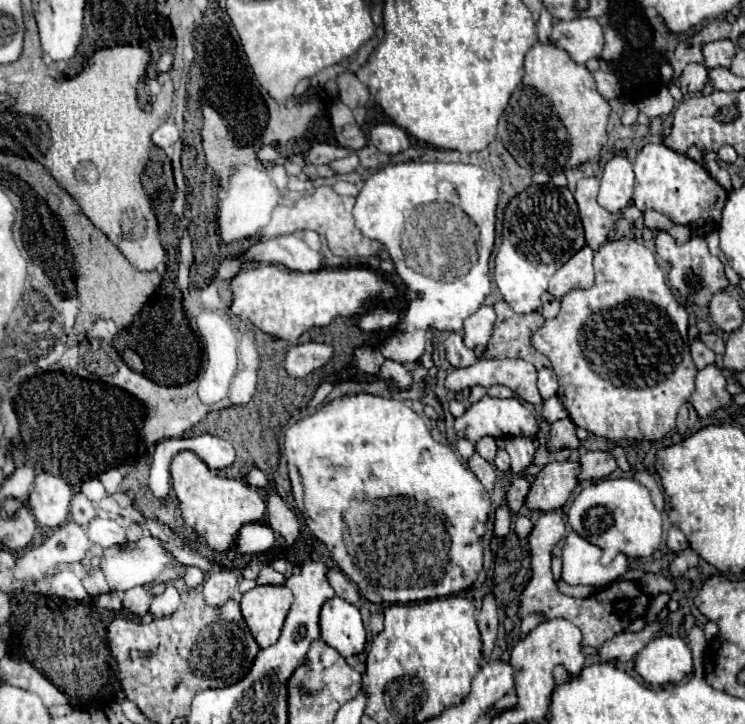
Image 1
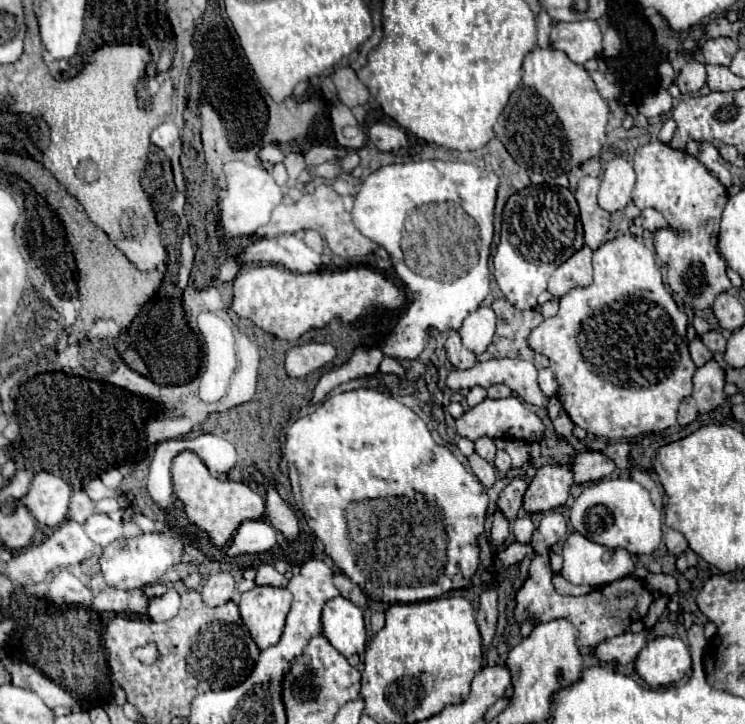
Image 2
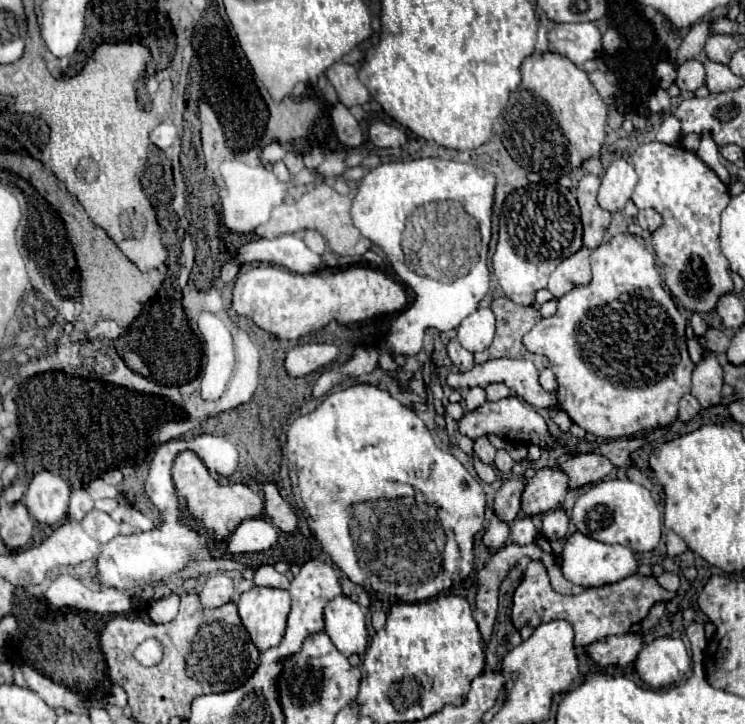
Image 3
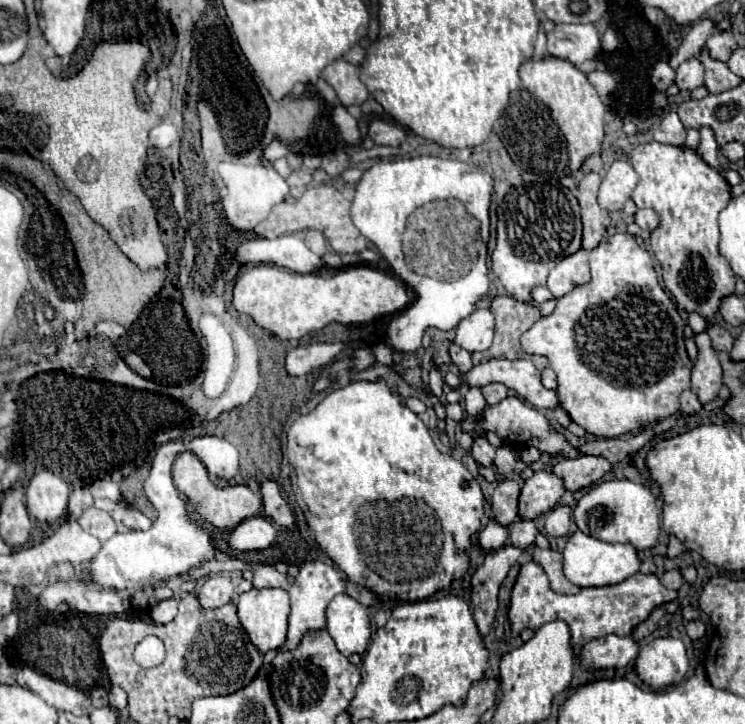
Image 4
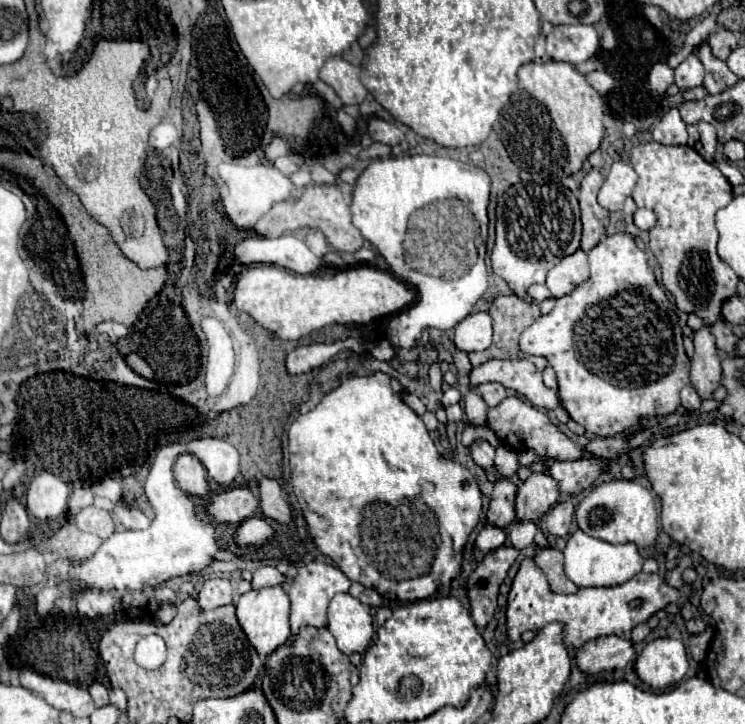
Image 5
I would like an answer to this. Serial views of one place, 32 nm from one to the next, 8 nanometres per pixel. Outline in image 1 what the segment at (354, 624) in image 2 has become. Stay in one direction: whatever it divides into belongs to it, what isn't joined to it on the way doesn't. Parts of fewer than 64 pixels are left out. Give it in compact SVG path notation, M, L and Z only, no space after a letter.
M338 596L326 600L320 612L320 640L344 658L362 654L366 630L358 608Z

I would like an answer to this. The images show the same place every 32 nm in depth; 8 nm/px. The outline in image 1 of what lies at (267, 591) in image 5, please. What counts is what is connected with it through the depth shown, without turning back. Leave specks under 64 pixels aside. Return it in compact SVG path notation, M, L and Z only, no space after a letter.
M256 586L242 596L242 616L260 648L272 646L282 630L294 596L286 586Z

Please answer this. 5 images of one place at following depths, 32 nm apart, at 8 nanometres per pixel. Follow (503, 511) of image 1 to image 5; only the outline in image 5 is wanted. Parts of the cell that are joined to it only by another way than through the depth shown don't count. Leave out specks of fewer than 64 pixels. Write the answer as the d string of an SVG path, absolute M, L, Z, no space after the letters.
M494 524L484 526L478 534L478 538L476 538L476 546L474 546L476 558L482 560L490 550L496 550L496 548L504 546L504 542L506 542L506 532L502 528L498 528Z

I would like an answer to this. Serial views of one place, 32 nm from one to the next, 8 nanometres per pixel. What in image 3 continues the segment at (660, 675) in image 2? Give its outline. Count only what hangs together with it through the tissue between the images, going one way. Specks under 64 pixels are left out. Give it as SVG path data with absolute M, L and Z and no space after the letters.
M664 636L664 638L656 638L652 640L650 644L646 644L638 658L636 658L636 672L638 676L652 688L662 688L662 686L668 686L668 684L674 684L674 682L680 682L682 680L682 674L686 674L690 670L690 656L688 656L688 650L686 646L682 644L680 638L670 638L670 636Z

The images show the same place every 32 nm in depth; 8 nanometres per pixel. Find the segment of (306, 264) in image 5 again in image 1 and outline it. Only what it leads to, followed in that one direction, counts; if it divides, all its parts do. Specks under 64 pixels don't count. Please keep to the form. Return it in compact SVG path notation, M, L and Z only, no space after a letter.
M288 234L288 236L276 236L264 242L254 244L246 252L248 260L254 262L266 262L266 264L282 264L296 272L312 272L318 270L320 254L312 250L300 236Z

